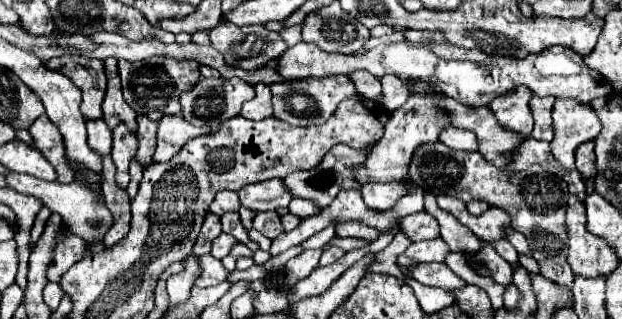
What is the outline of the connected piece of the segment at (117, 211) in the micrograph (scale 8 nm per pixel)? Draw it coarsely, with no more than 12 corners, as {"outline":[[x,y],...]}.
{"outline":[[103,160],[101,194],[113,216],[103,236],[115,246],[129,232],[129,196],[115,182],[115,166]]}

